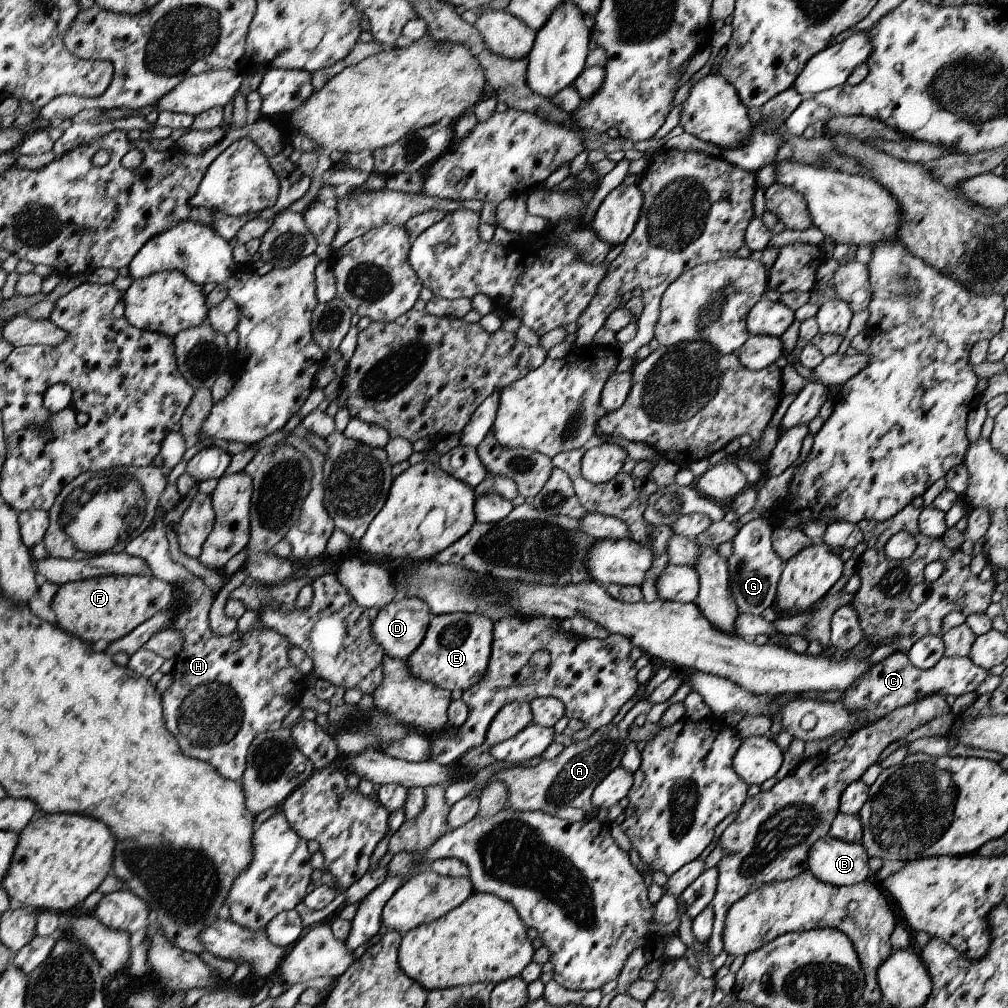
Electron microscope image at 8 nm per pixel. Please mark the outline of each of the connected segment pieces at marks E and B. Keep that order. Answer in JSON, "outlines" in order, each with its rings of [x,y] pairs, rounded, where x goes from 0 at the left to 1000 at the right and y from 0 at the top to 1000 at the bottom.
{"outlines":[[[[460,607],[435,610],[427,617],[419,639],[404,655],[407,669],[446,686],[464,685],[482,667],[489,635],[490,619],[482,611]]],[[[821,827],[806,837],[801,858],[815,875],[848,878],[865,870],[862,851],[854,836],[834,834]]]]}

